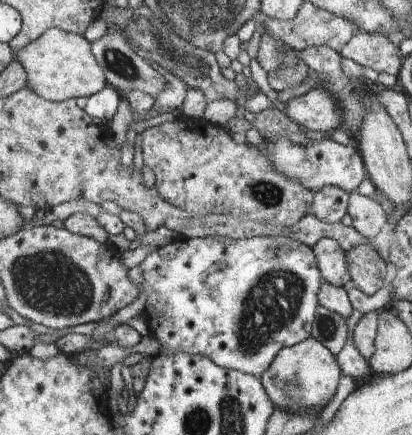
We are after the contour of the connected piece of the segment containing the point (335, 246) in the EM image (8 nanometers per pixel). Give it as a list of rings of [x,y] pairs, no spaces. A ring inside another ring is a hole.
[[[323,238],[315,244],[313,252],[318,262],[320,274],[328,279],[328,283],[343,287],[348,280],[351,280],[347,254],[336,240]]]

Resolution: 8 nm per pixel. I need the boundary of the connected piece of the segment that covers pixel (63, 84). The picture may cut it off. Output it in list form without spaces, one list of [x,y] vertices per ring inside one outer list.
[[[59,27],[47,30],[42,37],[14,55],[14,60],[18,60],[27,71],[27,86],[48,101],[89,97],[108,84],[104,63],[92,54],[91,42],[84,35],[68,33]]]

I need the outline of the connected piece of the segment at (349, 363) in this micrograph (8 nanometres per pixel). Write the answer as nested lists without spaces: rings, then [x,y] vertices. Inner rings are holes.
[[[353,310],[352,314],[348,318],[348,340],[344,348],[342,348],[340,354],[337,354],[336,358],[339,358],[340,370],[352,378],[364,378],[366,374],[371,373],[371,363],[367,361],[360,354],[358,347],[353,340],[354,328],[361,320],[362,316],[358,310]]]

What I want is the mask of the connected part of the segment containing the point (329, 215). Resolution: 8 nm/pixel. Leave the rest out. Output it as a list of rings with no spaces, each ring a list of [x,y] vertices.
[[[324,186],[316,192],[312,212],[324,222],[340,222],[346,214],[346,206],[348,206],[348,190],[340,186]]]

